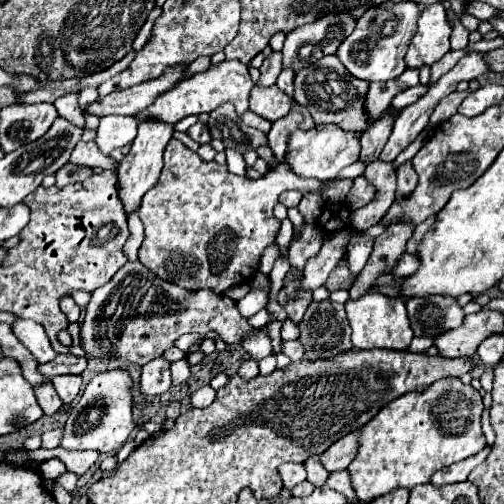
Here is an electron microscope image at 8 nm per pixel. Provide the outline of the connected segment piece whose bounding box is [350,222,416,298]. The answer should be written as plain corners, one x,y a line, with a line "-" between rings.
394,222
394,226
390,226
380,238
374,240
374,250
370,254
370,260
364,266
364,270
358,274
354,286
350,288
350,298
366,294
366,288
370,288
372,282
378,276
382,276
384,268
386,266
392,268
396,264
396,260
404,254
406,240
412,236
414,228
416,226
412,222

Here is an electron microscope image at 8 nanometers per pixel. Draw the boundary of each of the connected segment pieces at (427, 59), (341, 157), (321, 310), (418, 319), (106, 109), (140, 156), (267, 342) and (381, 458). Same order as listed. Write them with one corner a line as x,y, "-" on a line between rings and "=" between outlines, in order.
442,4
428,6
418,18
418,32
406,54
406,66
420,70
422,66
432,66
450,50
450,32
446,10
=
320,124
314,126
312,130
296,130
290,134
286,148
286,164
290,164
290,170
294,170
294,174
302,178
330,180
342,168
356,162
358,154
360,154
360,140
356,138
356,132
338,130
338,126
334,124
=
330,300
310,304
298,328
308,360
330,358
352,348
350,326
342,304
=
448,296
412,298
406,302
406,308
414,334
428,338
436,338
446,330
458,328
466,316
456,298
=
174,66
174,70
166,70
162,78
142,82
138,86
132,86
130,90
120,90
114,94
108,94
104,98
98,98
96,102
88,104
82,108
82,114
94,114
98,118
110,116
110,114
124,114
124,116
134,116
136,112
144,110
150,106
160,94
168,92
174,84
180,82
184,66
=
144,120
138,124
138,136
134,138
128,156
122,158
118,168
118,198
124,206
124,212
136,212
142,196
158,182
162,170
162,152
174,134
174,126
158,120
=
262,328
250,330
250,334
246,334
246,338
242,338
240,344
244,346
244,350
246,350
246,352
252,356
252,360
256,360
256,362
272,354
272,340
270,340
270,336
268,336
=
442,378
424,392
406,394
390,402
390,406
384,406
374,416
374,422
368,422
360,430
358,452
356,452
356,458
348,466
348,474
356,490
356,496
364,502
370,502
372,498
378,498
394,488
412,490
418,484
430,482
430,476
436,470
442,470
454,462
460,462
478,454
478,450
486,446
486,438
480,428
482,410
484,408
482,408
480,392
474,390
472,386
462,384
458,378

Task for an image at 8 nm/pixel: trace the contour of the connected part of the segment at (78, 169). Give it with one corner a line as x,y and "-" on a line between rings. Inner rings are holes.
64,164
56,172
56,186
64,188
68,184
84,182
88,176
92,176
92,168
88,168
88,166
76,166
76,164

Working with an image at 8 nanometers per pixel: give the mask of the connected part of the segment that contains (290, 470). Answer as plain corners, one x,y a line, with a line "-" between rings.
294,462
282,464
282,466
278,466
278,474
280,474
282,484
284,484
286,490
292,490
296,484
300,484
300,482
306,480
306,468
304,468
304,464
294,464

